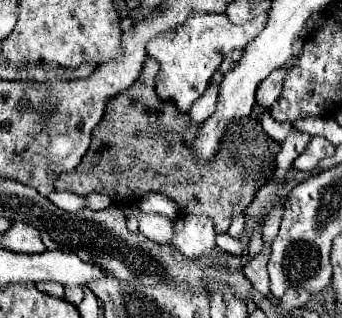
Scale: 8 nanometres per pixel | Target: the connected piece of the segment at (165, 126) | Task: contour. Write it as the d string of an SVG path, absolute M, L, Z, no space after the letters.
M147 57L139 79L105 107L101 123L93 131L93 141L83 161L75 171L63 173L57 179L57 191L71 191L75 195L105 193L111 199L141 199L147 191L163 193L179 203L179 213L205 215L213 221L215 233L227 233L231 213L245 209L255 193L273 177L275 155L279 143L273 141L263 127L251 117L243 119L227 131L221 143L219 159L207 167L199 167L191 159L191 143L197 137L199 125L189 121L189 115L179 113L173 103L157 99L155 77L159 63Z

